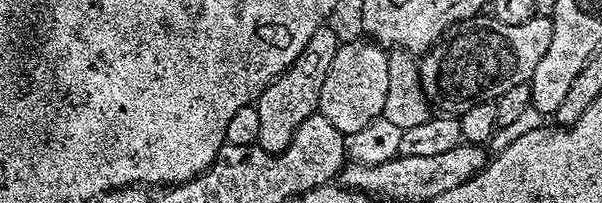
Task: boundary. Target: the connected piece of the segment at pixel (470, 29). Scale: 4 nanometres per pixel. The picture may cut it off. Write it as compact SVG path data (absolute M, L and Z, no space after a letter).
M494 16L469 17L463 22L455 23L426 54L422 55L421 61L418 63L420 84L423 86L424 93L427 94L428 102L436 111L442 112L447 116L461 115L473 104L477 104L478 102L494 102L496 98L501 96L501 92L509 92L509 88L515 87L516 84L530 82L537 64L541 61L541 56L545 56L545 52L549 48L549 40L553 40L553 24L550 17L536 16L525 20L525 24L501 24L501 20L497 20Z

